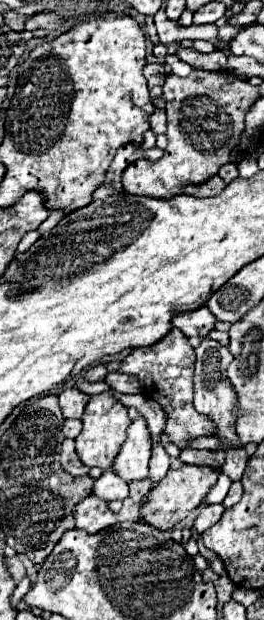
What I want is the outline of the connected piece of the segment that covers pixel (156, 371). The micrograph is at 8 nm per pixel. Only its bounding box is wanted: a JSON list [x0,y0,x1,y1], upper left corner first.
[117,329,215,449]

